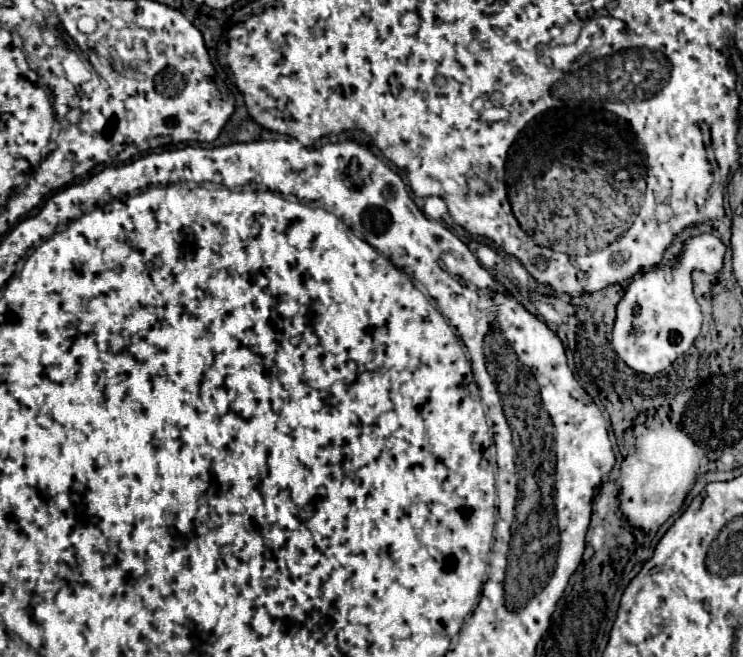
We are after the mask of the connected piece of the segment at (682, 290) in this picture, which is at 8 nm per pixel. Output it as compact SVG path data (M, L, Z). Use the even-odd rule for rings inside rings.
M698 234L684 242L674 264L648 270L646 276L628 284L620 304L616 306L612 346L632 370L642 374L662 372L692 346L700 332L702 312L692 294L690 274L694 270L710 274L718 272L724 262L724 252L726 246L714 234Z

